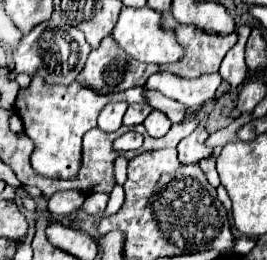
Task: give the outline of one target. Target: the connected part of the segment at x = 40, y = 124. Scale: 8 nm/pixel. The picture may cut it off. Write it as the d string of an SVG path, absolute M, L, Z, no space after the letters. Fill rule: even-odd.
M32 78L26 90L18 92L16 98L16 114L22 118L24 132L34 140L32 152L32 168L38 176L44 178L74 178L82 166L82 136L96 128L96 118L100 110L110 102L148 102L144 96L144 88L130 88L118 94L98 94L78 82L68 86L46 86L42 78Z

